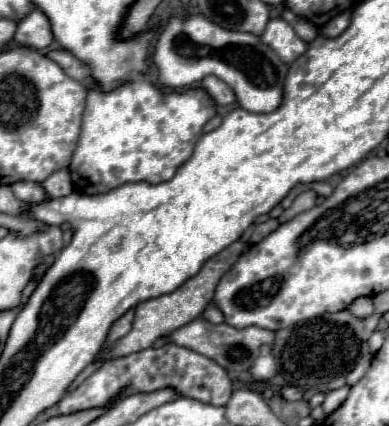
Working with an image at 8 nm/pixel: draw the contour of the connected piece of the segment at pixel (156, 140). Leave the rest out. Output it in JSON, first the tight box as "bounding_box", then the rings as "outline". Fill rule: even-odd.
{"bounding_box":[70,79,214,195],"outline":[[[138,79],[112,93],[88,91],[80,141],[70,163],[74,189],[98,195],[130,181],[162,183],[172,179],[176,169],[190,159],[194,143],[214,115],[214,99],[200,87],[166,93],[162,87]]]}

